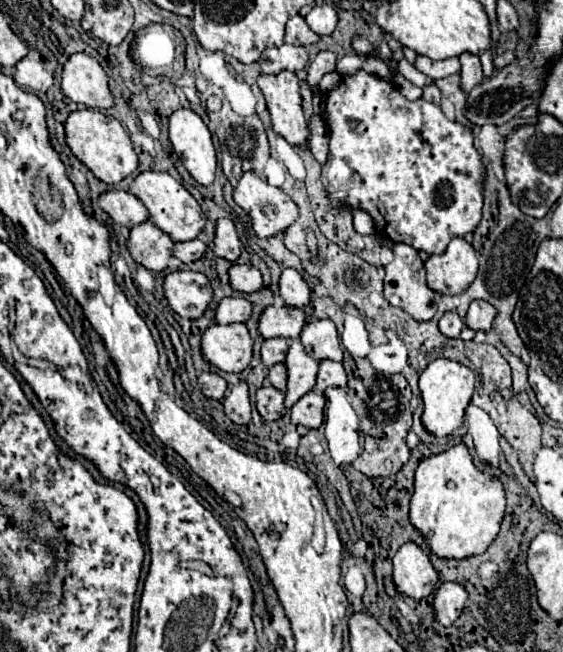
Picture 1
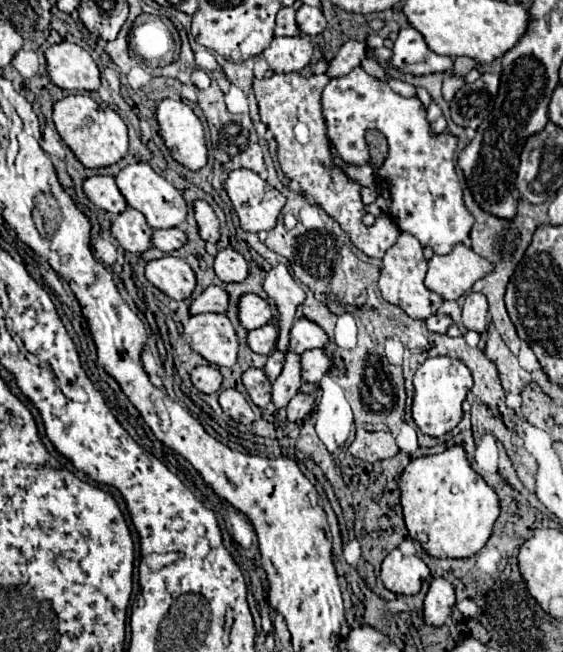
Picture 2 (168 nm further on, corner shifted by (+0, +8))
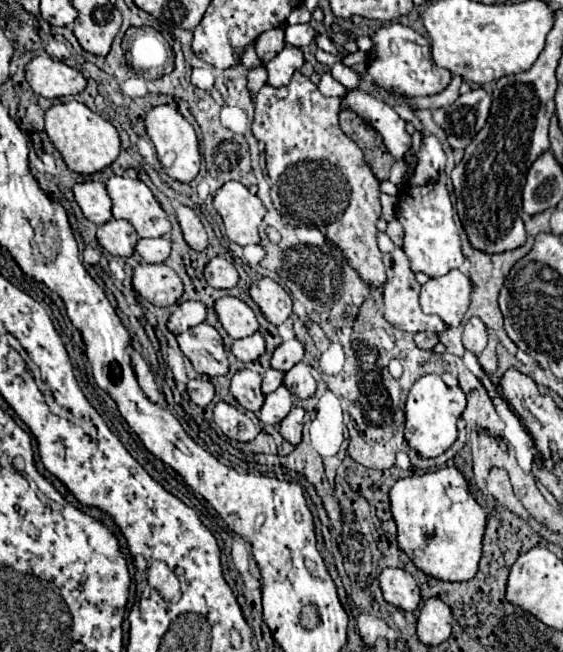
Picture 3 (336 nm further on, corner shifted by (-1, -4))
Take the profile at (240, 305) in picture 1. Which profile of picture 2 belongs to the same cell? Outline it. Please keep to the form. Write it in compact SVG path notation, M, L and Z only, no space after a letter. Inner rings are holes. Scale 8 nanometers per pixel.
M208 286L198 298L190 304L190 314L202 314L202 312L218 312L224 314L228 304L228 294L220 286Z

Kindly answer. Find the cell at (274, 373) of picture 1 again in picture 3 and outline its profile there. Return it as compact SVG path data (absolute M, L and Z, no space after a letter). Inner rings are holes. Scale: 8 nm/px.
M269 368L263 376L263 394L271 394L275 392L281 384L283 384L283 378L285 374L281 370L275 370L275 368Z

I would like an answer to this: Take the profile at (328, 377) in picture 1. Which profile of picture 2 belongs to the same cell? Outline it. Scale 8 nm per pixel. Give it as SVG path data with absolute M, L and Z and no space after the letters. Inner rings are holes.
M306 350L300 354L302 360L302 380L316 384L332 366L332 360L324 354L324 350Z

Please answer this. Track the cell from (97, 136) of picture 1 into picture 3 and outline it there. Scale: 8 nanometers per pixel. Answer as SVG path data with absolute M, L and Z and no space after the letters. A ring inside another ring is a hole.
M77 100L51 106L45 112L45 130L53 146L61 152L67 168L85 176L101 172L103 168L111 166L121 152L121 140L115 126Z

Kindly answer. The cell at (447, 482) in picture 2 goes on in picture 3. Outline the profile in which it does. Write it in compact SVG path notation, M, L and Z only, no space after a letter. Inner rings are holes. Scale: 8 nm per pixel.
M455 466L427 472L423 476L413 474L409 478L397 480L389 492L389 500L391 500L391 514L397 524L399 548L413 560L413 564L419 570L447 582L471 580L477 574L477 566L481 560L481 546L483 546L481 542L487 526L487 512L483 506L475 502L475 498L469 492L469 484L465 476Z

